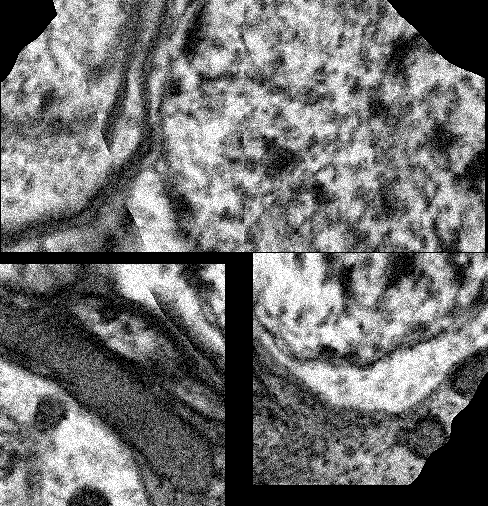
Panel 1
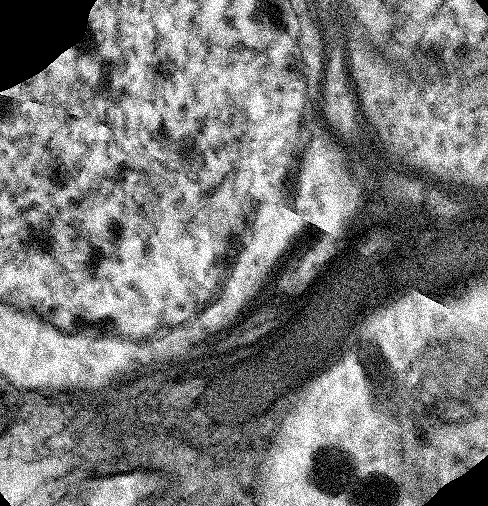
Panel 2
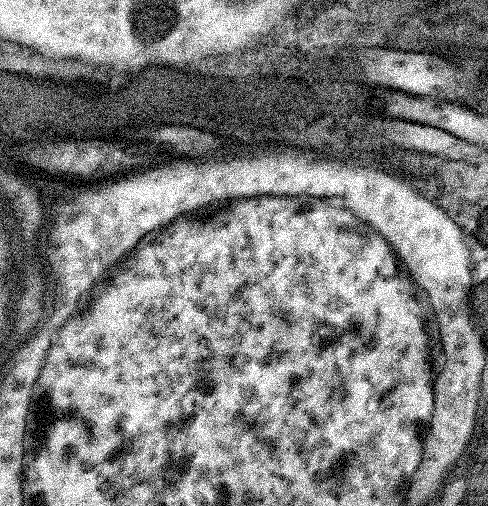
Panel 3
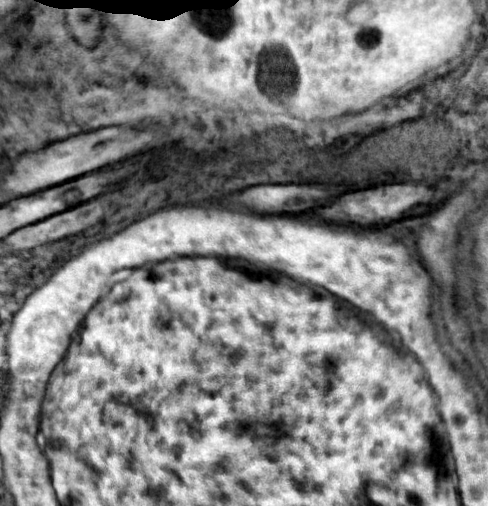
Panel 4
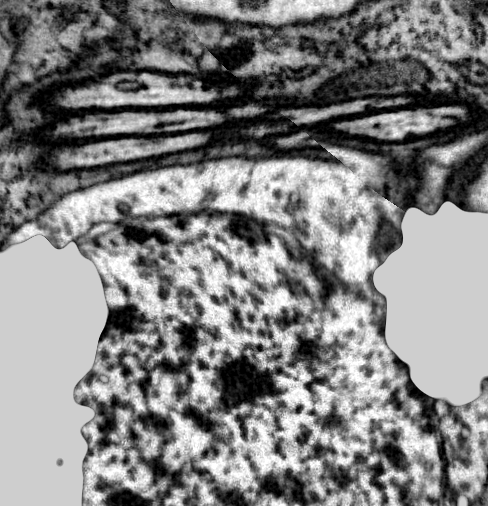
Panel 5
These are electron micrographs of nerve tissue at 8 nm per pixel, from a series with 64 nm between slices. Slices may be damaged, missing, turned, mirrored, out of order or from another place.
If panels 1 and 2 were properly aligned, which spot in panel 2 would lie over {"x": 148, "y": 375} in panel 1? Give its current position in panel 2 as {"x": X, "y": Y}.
{"x": 281, "y": 318}

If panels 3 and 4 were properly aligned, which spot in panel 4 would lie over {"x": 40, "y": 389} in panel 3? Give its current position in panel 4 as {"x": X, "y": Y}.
{"x": 437, "y": 428}

